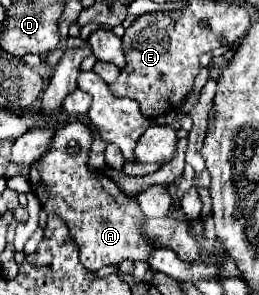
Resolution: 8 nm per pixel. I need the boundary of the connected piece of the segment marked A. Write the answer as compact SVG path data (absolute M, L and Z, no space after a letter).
M71 121L59 127L45 155L31 165L29 181L33 193L39 197L45 213L57 215L65 221L79 247L79 261L85 269L99 271L103 267L117 265L123 259L147 261L155 247L143 239L141 231L137 231L137 219L145 219L145 215L139 205L121 193L105 173L91 173L85 167L91 141L93 135L81 121Z

